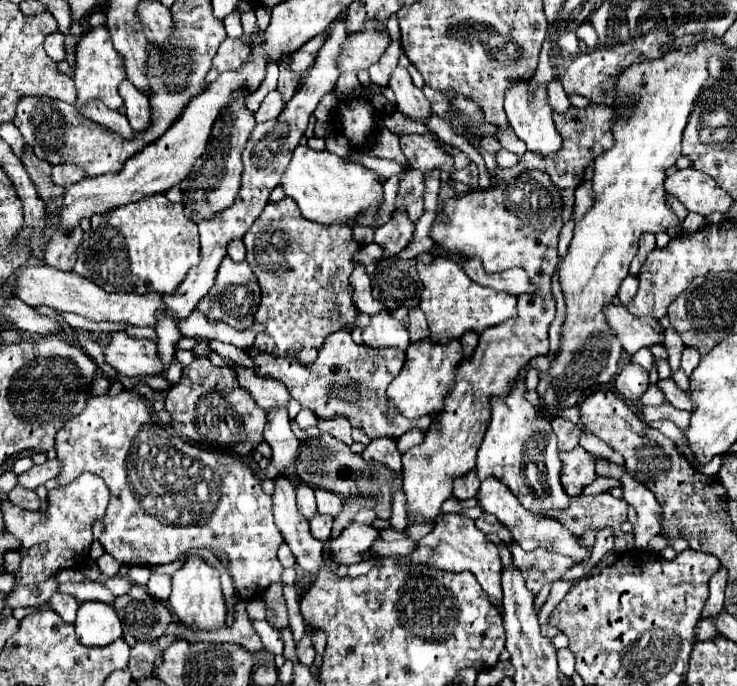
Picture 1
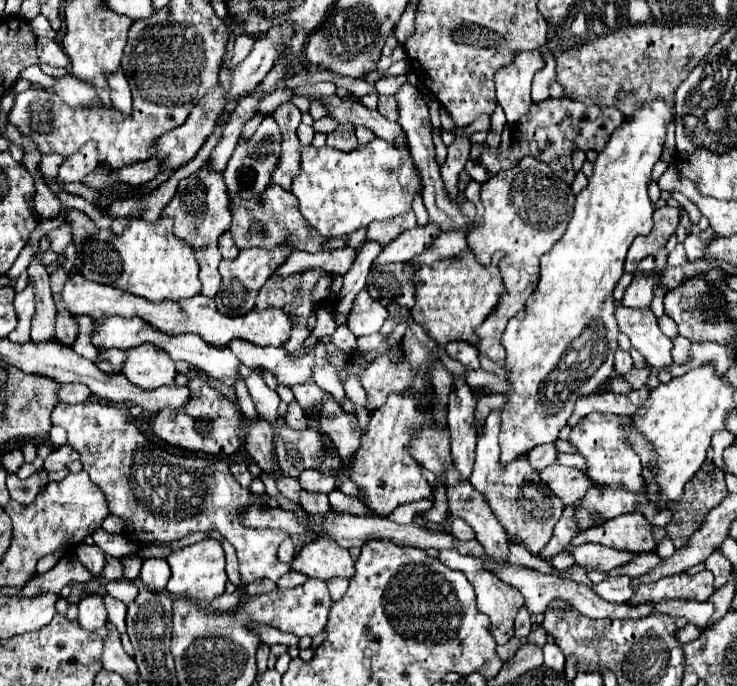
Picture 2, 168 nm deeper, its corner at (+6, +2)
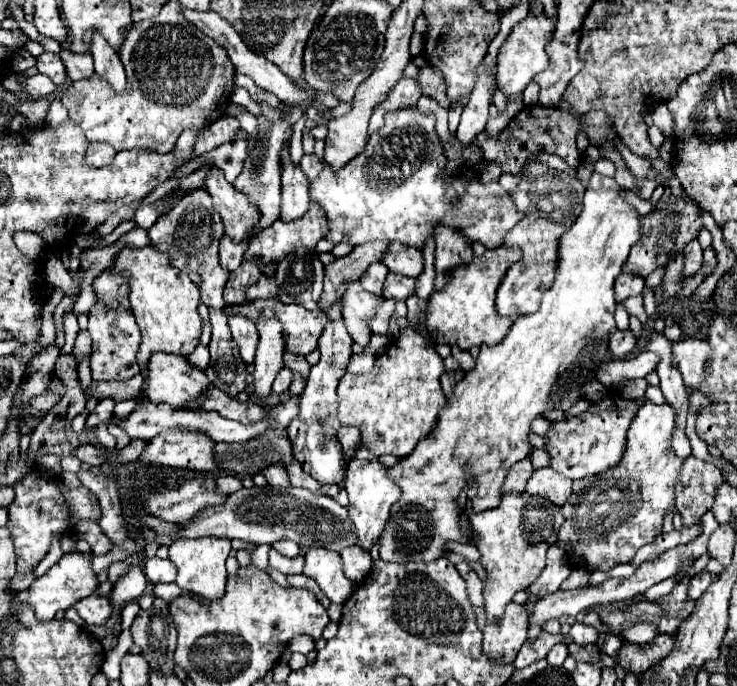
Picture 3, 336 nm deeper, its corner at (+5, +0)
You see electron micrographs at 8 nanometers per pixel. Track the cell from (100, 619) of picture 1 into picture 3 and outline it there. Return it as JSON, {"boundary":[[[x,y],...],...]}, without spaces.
{"boundary":[[[87,596],[79,602],[73,604],[73,608],[77,610],[77,614],[87,622],[87,624],[105,624],[109,620],[109,616],[113,614],[111,602],[105,596]]]}

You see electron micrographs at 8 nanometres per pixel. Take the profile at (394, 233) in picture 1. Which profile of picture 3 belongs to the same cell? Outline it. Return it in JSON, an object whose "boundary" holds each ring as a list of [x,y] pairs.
{"boundary":[[[339,302],[327,310],[327,316],[333,320],[323,336],[319,338],[319,352],[321,360],[311,368],[307,386],[301,394],[301,404],[299,404],[299,414],[297,418],[291,420],[287,428],[287,436],[293,448],[293,456],[301,462],[303,470],[311,474],[319,484],[341,484],[345,480],[345,456],[341,452],[341,446],[337,442],[337,430],[339,430],[339,420],[337,420],[337,386],[339,380],[343,378],[347,370],[347,362],[351,358],[351,336],[347,328],[343,326]]]}

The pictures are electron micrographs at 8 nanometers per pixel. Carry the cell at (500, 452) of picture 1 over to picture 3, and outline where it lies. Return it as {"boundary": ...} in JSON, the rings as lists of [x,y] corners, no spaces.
{"boundary":[[[507,494],[499,508],[471,514],[475,532],[475,546],[481,554],[481,566],[487,570],[487,584],[483,586],[487,622],[495,624],[503,618],[505,606],[519,590],[525,590],[541,574],[545,566],[547,548],[557,540],[563,516],[559,508],[547,500],[529,494]]]}

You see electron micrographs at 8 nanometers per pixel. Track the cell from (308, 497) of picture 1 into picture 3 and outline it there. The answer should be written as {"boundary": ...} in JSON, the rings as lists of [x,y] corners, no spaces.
{"boundary":[[[279,462],[267,466],[261,474],[267,478],[267,482],[269,482],[271,486],[289,486],[289,482],[287,482],[287,472],[285,472],[285,468],[283,468]]]}

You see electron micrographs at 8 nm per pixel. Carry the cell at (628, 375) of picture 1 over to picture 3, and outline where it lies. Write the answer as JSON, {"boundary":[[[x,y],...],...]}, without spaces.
{"boundary":[[[615,330],[611,336],[609,336],[609,348],[613,352],[615,358],[625,358],[631,348],[635,346],[635,336],[631,330]]]}

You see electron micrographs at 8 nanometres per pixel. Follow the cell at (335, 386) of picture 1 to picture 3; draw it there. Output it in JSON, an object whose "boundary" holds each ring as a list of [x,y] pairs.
{"boundary":[[[229,314],[229,328],[231,328],[233,340],[239,344],[243,362],[245,364],[254,362],[258,333],[253,320],[243,314]]]}

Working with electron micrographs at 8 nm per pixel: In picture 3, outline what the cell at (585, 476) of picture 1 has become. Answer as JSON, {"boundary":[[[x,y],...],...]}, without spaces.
{"boundary":[[[539,468],[527,480],[525,492],[531,494],[531,496],[543,496],[553,504],[563,506],[563,502],[567,502],[569,496],[571,496],[571,484],[573,482],[569,478],[555,474],[555,470]]]}

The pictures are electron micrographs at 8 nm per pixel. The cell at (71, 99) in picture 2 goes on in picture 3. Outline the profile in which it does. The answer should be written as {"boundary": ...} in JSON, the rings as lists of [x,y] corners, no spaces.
{"boundary":[[[35,74],[31,78],[27,78],[23,82],[23,90],[31,96],[31,98],[43,98],[51,92],[55,92],[55,84],[51,82],[51,78],[43,76],[43,74]]]}

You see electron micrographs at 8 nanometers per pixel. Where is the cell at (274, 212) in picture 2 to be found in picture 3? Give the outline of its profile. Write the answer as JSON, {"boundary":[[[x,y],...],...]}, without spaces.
{"boundary":[[[213,166],[203,182],[203,188],[211,194],[215,210],[221,214],[225,234],[233,240],[245,240],[249,230],[259,222],[259,210],[251,206],[251,200],[237,192],[223,176],[223,170]]]}

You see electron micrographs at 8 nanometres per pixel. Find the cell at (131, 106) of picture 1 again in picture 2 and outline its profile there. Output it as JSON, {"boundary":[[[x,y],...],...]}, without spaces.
{"boundary":[[[122,70],[110,74],[108,78],[110,84],[110,98],[116,110],[120,110],[122,114],[130,114],[132,112],[132,96],[130,96],[130,86],[128,80],[124,76]]]}

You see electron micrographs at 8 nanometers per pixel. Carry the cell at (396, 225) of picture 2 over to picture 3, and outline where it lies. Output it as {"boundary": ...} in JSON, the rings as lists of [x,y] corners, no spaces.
{"boundary":[[[375,240],[361,246],[355,246],[351,254],[343,258],[335,258],[335,262],[325,266],[325,280],[323,280],[323,294],[319,298],[319,308],[327,310],[331,304],[339,302],[343,294],[343,286],[351,280],[357,280],[371,262],[383,256],[383,250],[389,242]]]}

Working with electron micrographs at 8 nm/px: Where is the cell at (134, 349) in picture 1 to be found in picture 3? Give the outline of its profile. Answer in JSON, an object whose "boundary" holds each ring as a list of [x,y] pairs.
{"boundary":[[[155,352],[149,360],[149,368],[147,368],[147,378],[143,382],[147,386],[147,398],[155,404],[165,402],[177,408],[189,406],[191,402],[199,400],[207,390],[211,390],[211,382],[205,376],[203,370],[199,370],[197,366],[193,366],[185,356],[171,356],[171,354],[161,354]]]}

